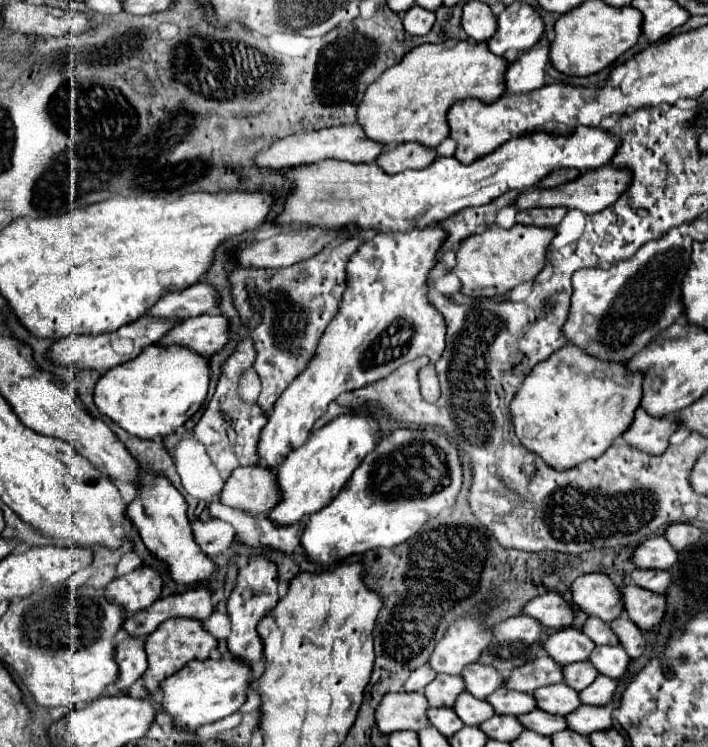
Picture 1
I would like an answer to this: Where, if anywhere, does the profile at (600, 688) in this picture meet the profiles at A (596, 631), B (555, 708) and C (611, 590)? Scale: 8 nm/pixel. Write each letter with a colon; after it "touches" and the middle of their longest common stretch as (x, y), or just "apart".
A: apart
B: touches (579, 699)
C: apart

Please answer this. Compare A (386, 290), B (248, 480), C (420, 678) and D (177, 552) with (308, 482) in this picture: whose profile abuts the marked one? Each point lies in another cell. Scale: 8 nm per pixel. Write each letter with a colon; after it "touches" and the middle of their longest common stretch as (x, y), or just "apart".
A: touches (301, 445)
B: touches (278, 492)
C: apart
D: apart

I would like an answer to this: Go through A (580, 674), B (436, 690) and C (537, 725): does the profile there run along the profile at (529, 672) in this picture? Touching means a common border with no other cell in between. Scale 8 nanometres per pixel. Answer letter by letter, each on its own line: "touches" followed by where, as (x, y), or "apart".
A: touches (562, 674)
B: apart
C: apart

